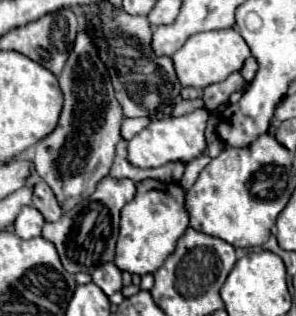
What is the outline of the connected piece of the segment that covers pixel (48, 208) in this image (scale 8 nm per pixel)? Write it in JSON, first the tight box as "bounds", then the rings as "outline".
{"bounds":[32,181,62,221],"outline":[[[38,181],[34,185],[34,197],[32,197],[32,205],[44,215],[46,221],[58,221],[62,217],[62,209],[52,193],[52,189],[48,187],[48,183]]]}

